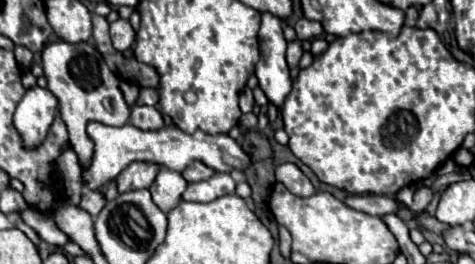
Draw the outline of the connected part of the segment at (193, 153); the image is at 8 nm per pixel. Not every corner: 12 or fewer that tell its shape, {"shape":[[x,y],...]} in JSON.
{"shape":[[94,120],[82,186],[102,188],[132,162],[182,172],[196,160],[244,170],[250,156],[228,134],[140,130]]}

